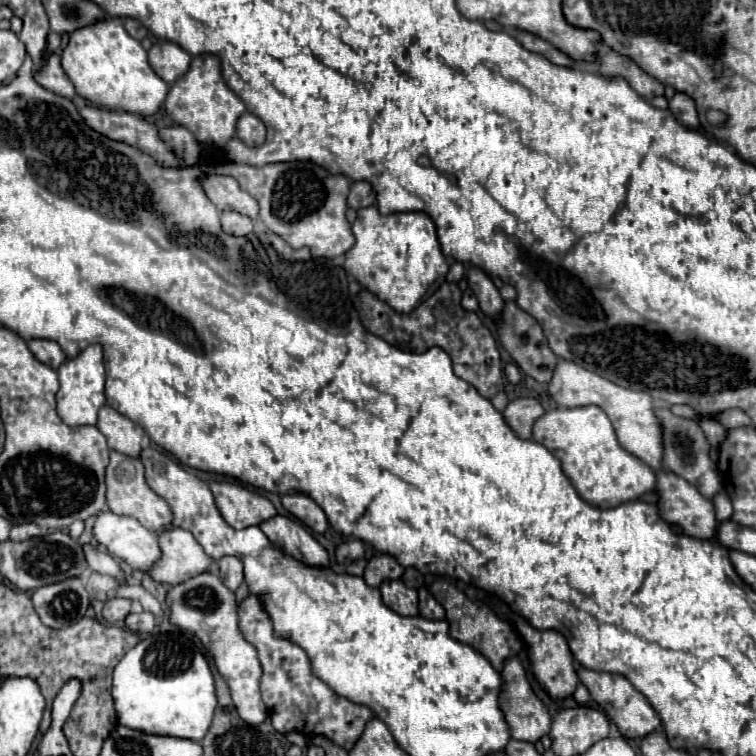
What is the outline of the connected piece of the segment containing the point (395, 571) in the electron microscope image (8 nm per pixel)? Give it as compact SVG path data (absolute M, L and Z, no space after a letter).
M381 554L381 556L373 556L365 568L365 574L363 574L363 580L377 588L381 586L383 580L399 580L403 576L405 568L389 554Z

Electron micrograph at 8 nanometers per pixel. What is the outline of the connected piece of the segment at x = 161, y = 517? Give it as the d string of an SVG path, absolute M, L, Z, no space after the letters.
M111 452L111 462L107 466L107 506L113 514L137 518L141 526L153 530L155 534L173 528L173 510L169 510L169 504L145 484L143 464L139 458L129 458L125 454Z

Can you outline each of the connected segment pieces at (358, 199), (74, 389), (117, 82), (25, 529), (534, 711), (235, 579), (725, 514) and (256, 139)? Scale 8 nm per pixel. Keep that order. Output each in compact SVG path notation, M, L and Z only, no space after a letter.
M353 182L349 198L347 198L347 204L353 210L361 210L361 208L367 208L367 206L375 204L375 192L373 192L371 184L367 184L367 182Z
M91 344L81 350L75 358L65 360L59 366L59 382L61 388L57 392L57 412L67 426L83 426L95 424L101 406L105 404L105 368L103 368L103 346Z
M107 18L75 30L69 36L69 46L63 50L61 58L63 70L71 78L75 92L97 106L153 116L169 94L167 82L163 82L149 66L147 50L125 32L119 18Z
M23 522L23 524L15 524L11 528L11 540L27 540L27 538L33 538L33 536L39 536L41 534L41 528L35 524L35 522Z
M509 658L505 662L501 678L505 682L503 684L503 692L501 692L501 708L505 712L505 718L507 718L509 726L511 726L511 736L515 740L523 740L523 742L541 740L551 730L551 714L549 714L547 706L533 694L531 684L527 680L527 674L525 674L521 662L517 658Z
M223 556L219 562L219 576L223 578L223 584L229 590L237 590L237 586L243 582L243 562L237 556Z
M717 492L717 494L715 494L715 498L713 498L713 502L715 502L717 520L719 520L719 522L729 520L729 518L731 518L731 514L733 514L733 506L731 506L731 502L729 502L727 494L725 494L725 492Z
M245 112L237 122L237 138L247 146L261 146L265 142L265 124L251 112Z

